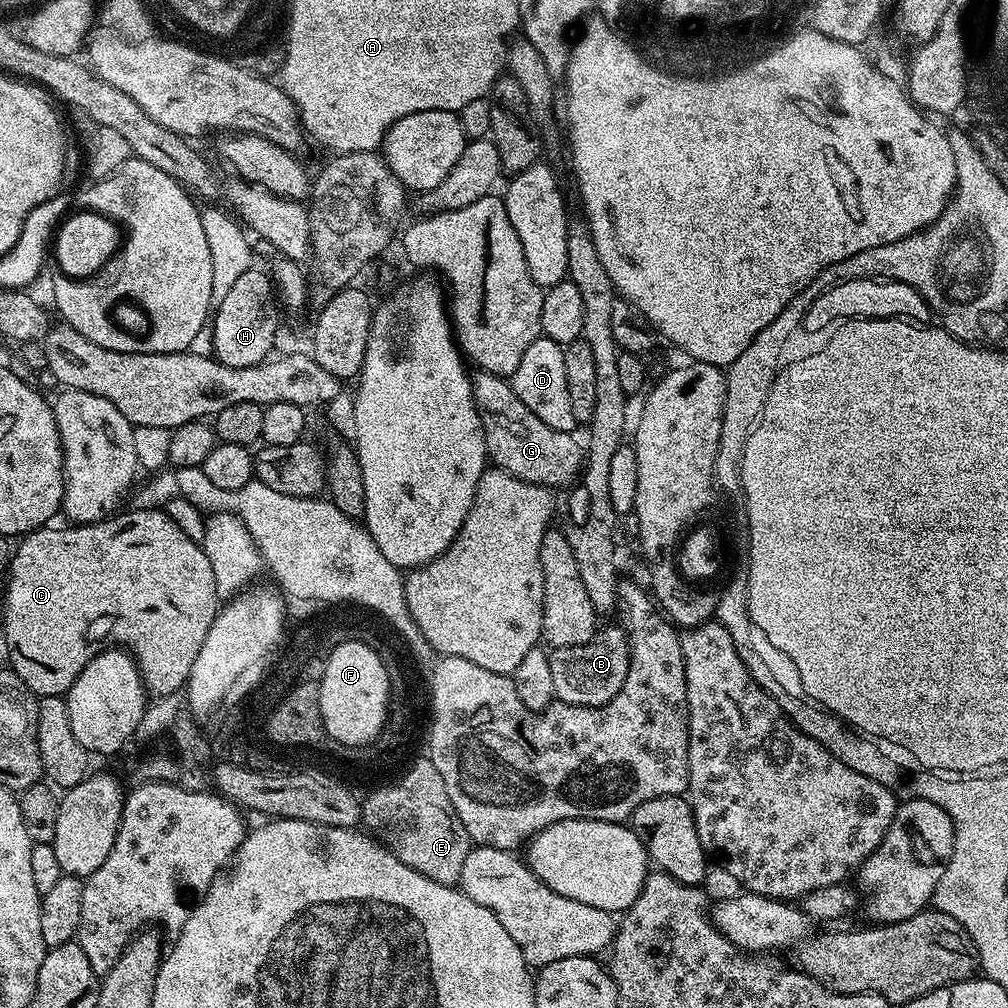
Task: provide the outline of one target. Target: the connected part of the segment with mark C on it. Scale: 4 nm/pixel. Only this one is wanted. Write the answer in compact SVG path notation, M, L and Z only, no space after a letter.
M136 506L133 512L117 511L115 514L98 521L96 524L77 524L68 528L52 528L45 526L29 532L15 545L8 562L8 589L4 592L4 644L8 647L8 660L11 671L35 692L37 697L64 696L68 687L82 674L82 670L100 652L107 652L119 646L127 650L140 670L140 680L144 683L145 693L153 697L174 695L187 685L188 675L194 666L194 658L198 658L198 650L202 650L202 642L206 642L206 634L218 611L218 597L214 570L210 570L210 558L206 558L203 547L191 540L166 511L157 508Z

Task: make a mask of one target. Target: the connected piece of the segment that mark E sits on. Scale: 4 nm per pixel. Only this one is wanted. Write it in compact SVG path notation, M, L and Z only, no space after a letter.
M421 758L414 761L401 780L370 793L366 798L363 797L362 824L375 839L394 854L394 858L398 858L398 862L410 866L410 870L418 870L418 874L439 884L459 885L466 854L470 854L474 845L470 834L466 834L466 826L462 826L462 818L458 818L458 810L454 810L454 802L450 802L450 794L446 794L442 774L434 770L432 760Z

